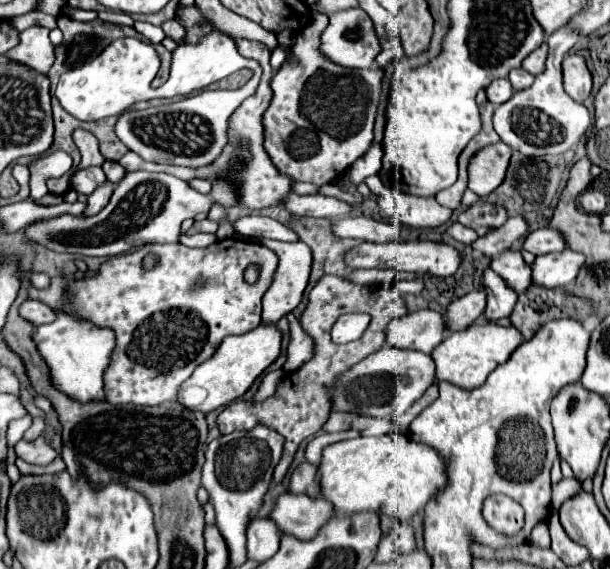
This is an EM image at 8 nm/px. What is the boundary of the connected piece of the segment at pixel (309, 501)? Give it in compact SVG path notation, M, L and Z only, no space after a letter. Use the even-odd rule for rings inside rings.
M281 494L277 498L271 520L285 532L297 538L311 540L335 516L335 508L325 498L309 498L301 494Z

